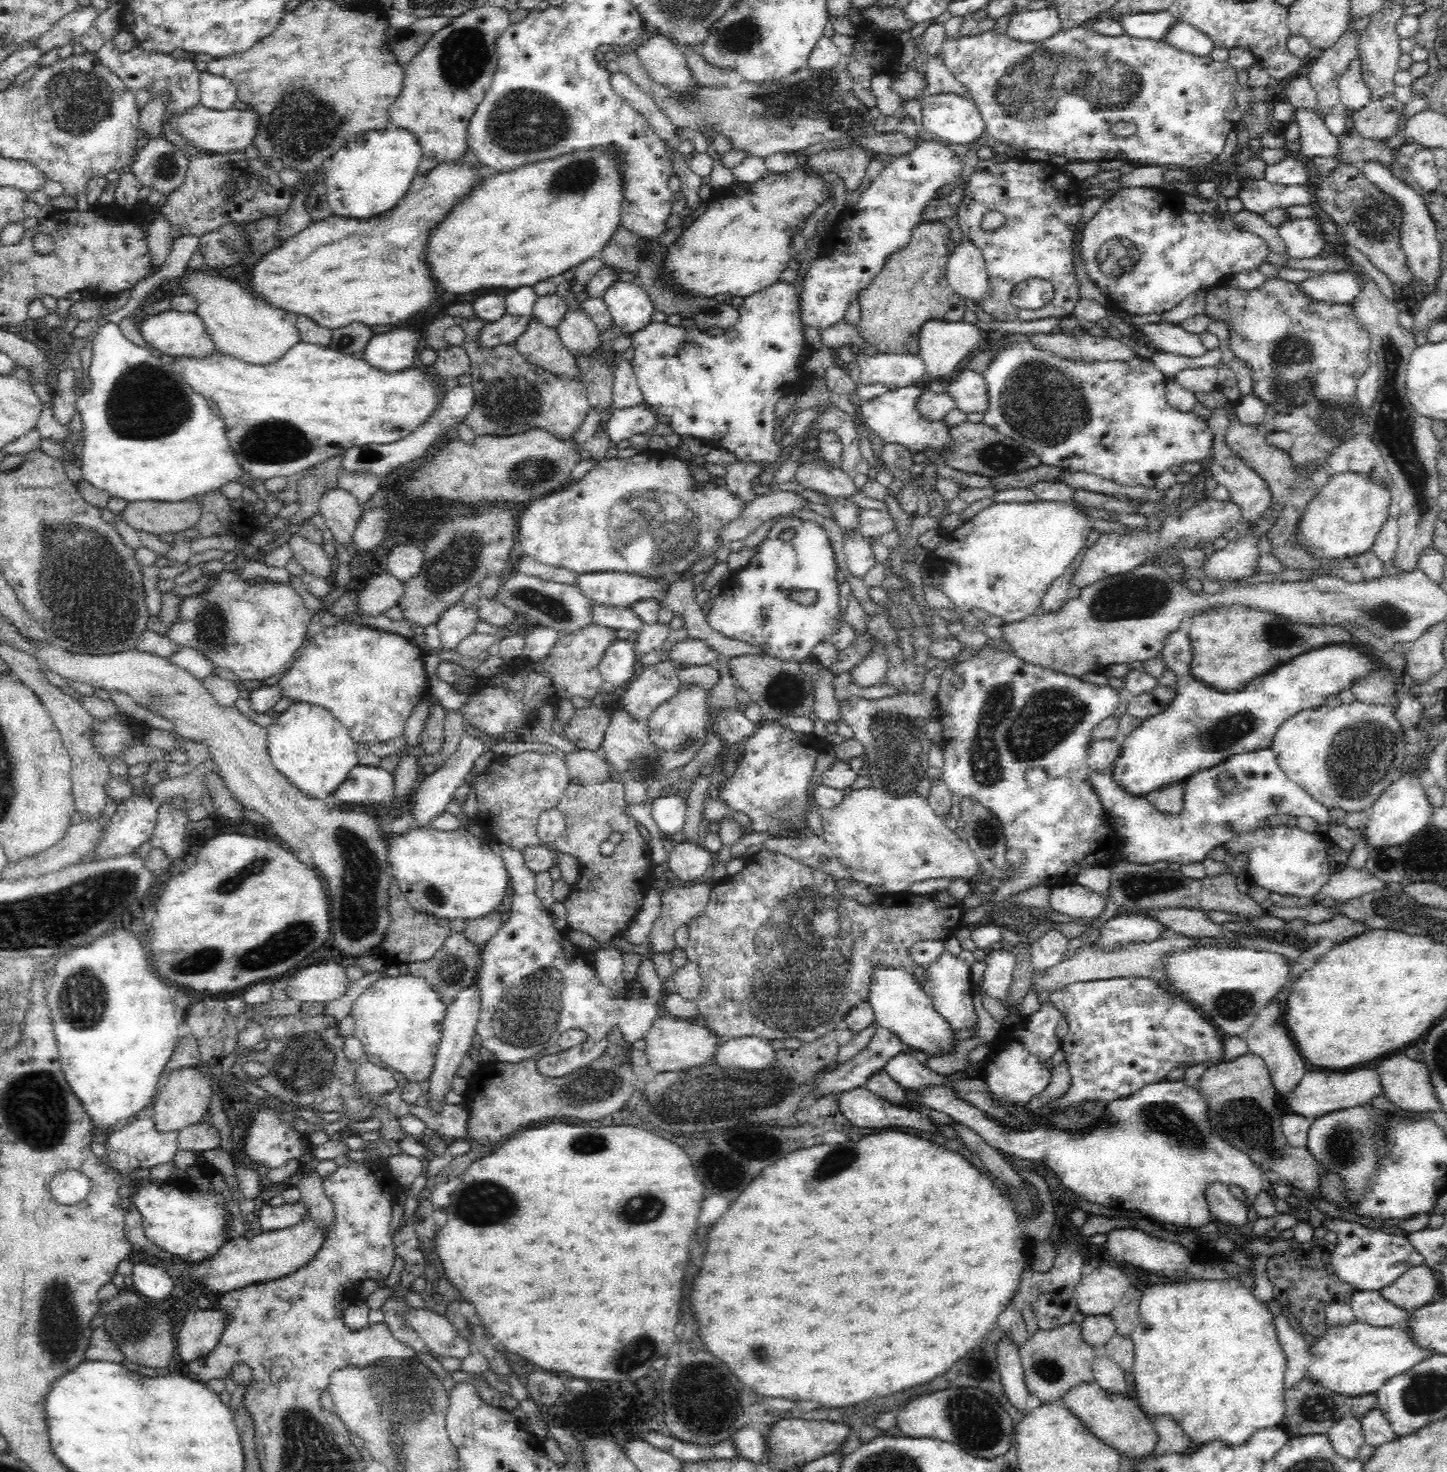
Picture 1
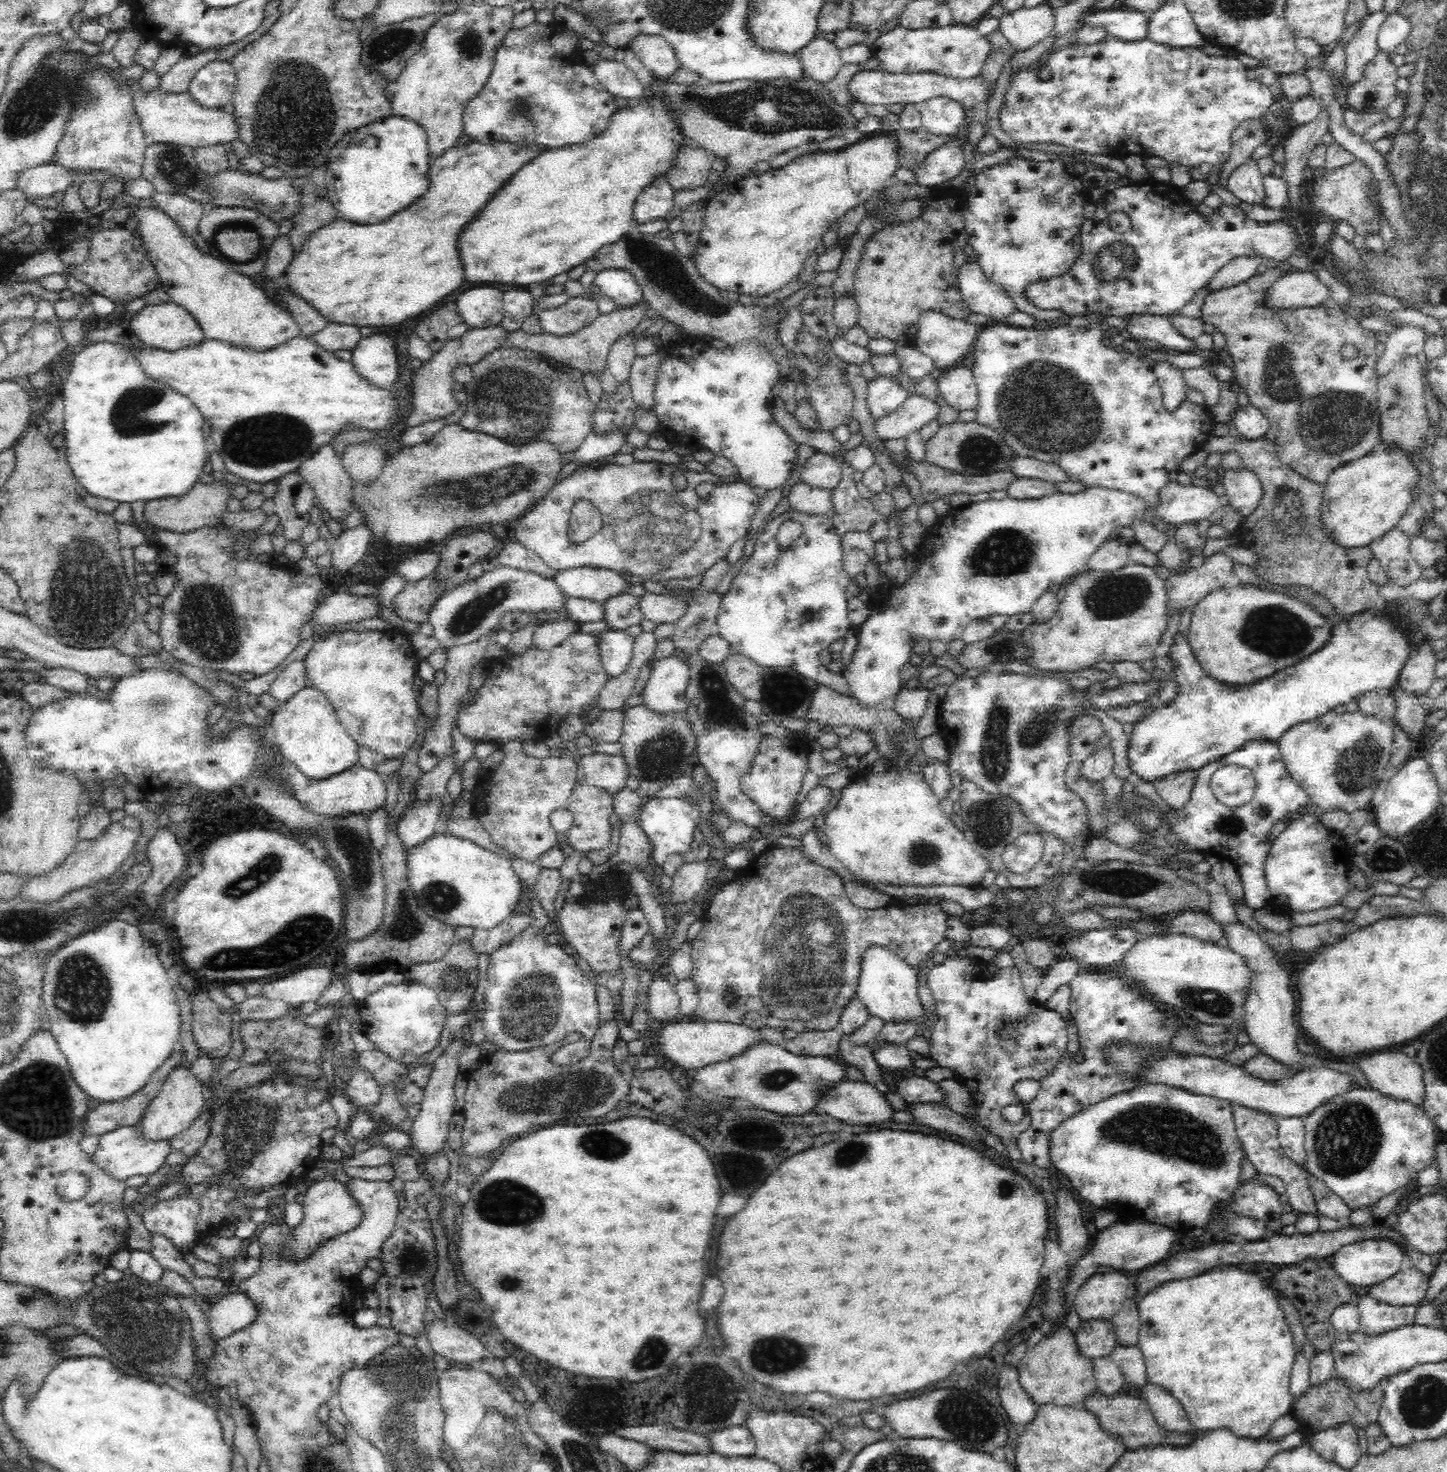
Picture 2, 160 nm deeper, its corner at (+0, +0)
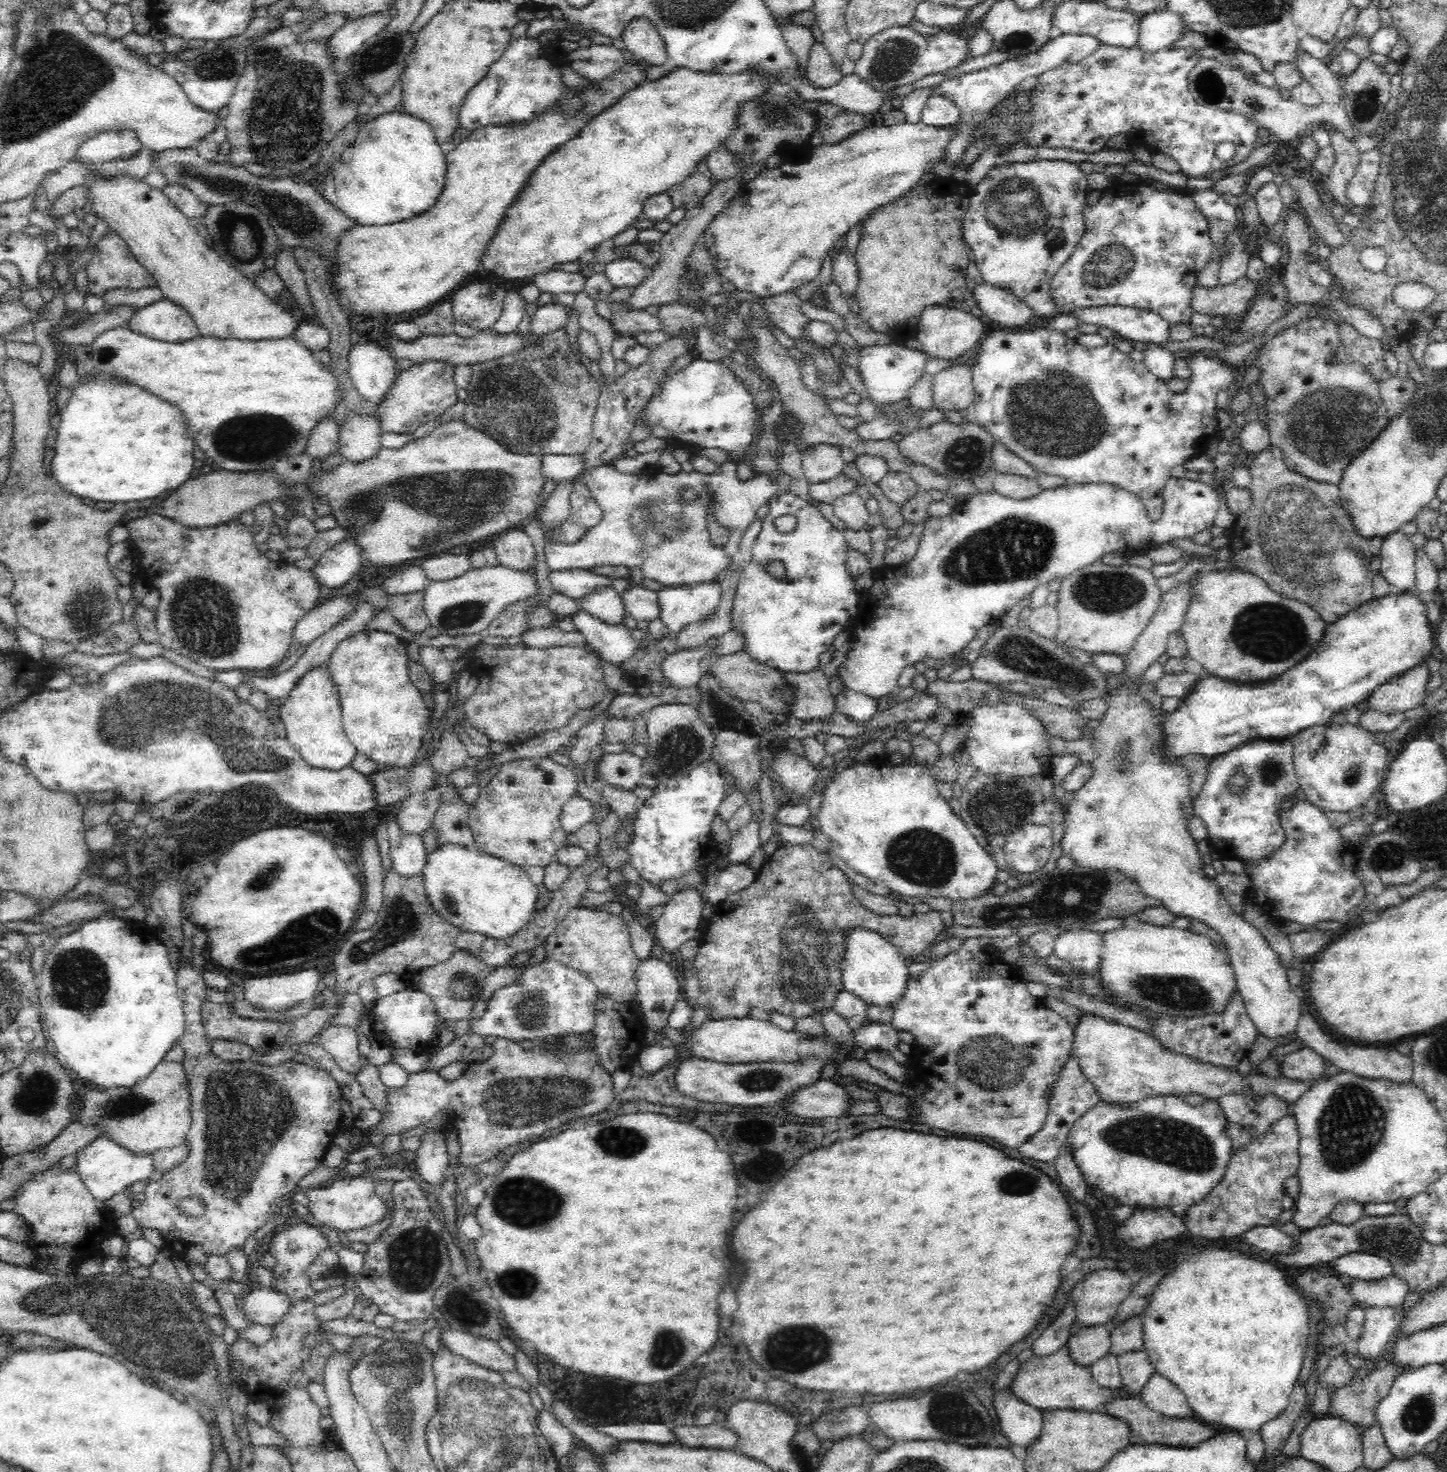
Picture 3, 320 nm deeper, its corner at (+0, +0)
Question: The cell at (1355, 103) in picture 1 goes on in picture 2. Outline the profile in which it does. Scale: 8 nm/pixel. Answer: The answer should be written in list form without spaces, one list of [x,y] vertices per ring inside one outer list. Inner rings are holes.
[[[1383,9],[1368,14],[1360,23],[1357,32],[1346,46],[1346,75],[1342,79],[1344,85],[1353,84],[1360,80],[1364,68],[1380,51],[1377,48],[1377,37],[1388,14]]]

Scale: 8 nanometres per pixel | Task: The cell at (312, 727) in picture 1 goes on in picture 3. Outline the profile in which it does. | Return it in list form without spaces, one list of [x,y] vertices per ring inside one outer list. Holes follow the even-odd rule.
[[[325,663],[308,668],[308,672],[300,676],[300,680],[283,700],[280,716],[287,729],[287,740],[310,766],[338,771],[350,765],[351,760],[355,758],[357,748],[344,731],[337,686],[330,678]]]

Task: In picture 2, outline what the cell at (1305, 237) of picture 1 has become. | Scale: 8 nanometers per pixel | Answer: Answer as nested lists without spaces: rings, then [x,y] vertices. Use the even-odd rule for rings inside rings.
[[[1158,181],[1131,183],[1130,185],[1102,192],[1097,199],[1098,206],[1092,217],[1086,218],[1081,226],[1080,250],[1075,264],[1063,275],[1050,277],[1032,283],[1026,290],[1027,298],[1042,310],[1059,310],[1068,316],[1099,315],[1160,315],[1168,317],[1182,310],[1191,298],[1214,278],[1216,272],[1230,260],[1240,256],[1260,257],[1262,260],[1274,260],[1286,264],[1294,250],[1302,244],[1298,232],[1286,222],[1271,221],[1259,223],[1246,217],[1240,207],[1224,205],[1218,209],[1218,216],[1210,222],[1194,210],[1181,190],[1172,184],[1161,184]],[[1111,211],[1124,212],[1130,216],[1131,230],[1127,233],[1116,233],[1108,225]]]

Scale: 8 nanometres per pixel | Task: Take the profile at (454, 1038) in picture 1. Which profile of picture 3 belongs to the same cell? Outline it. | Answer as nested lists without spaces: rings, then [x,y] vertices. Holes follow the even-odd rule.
[[[442,1130],[426,1132],[421,1136],[421,1144],[411,1156],[413,1169],[424,1183],[437,1189],[450,1175],[452,1167]]]

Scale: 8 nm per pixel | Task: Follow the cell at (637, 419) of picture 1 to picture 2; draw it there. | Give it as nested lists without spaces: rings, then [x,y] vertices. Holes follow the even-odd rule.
[[[590,433],[585,441],[576,451],[562,455],[561,464],[568,465],[574,462],[578,467],[586,467],[590,463],[606,459],[608,456],[617,454],[620,447],[625,443],[626,433],[604,433],[603,435],[594,435]]]

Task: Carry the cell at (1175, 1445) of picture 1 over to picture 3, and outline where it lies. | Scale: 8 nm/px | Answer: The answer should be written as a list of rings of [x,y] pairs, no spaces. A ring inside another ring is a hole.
[[[1154,1370],[1140,1388],[1140,1398],[1147,1408],[1175,1419],[1193,1419],[1185,1394],[1164,1376]]]

